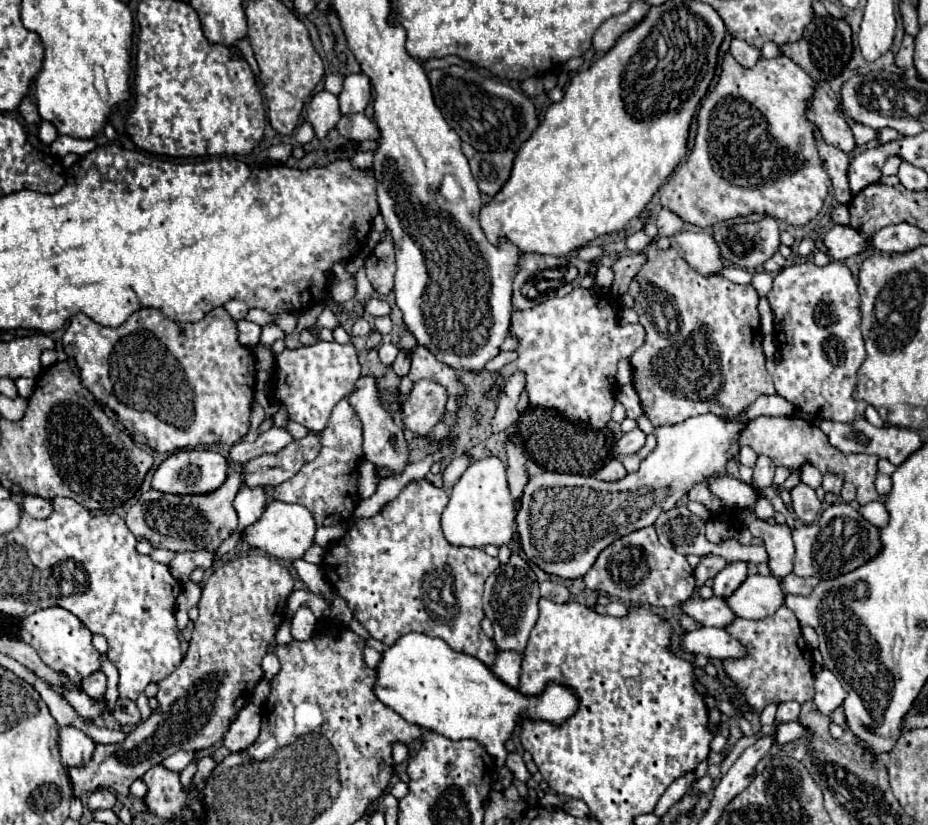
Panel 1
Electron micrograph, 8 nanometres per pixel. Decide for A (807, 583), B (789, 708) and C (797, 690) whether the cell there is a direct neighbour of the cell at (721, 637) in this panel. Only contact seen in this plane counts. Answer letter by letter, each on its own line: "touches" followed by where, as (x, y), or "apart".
A: apart
B: apart
C: touches (742, 644)

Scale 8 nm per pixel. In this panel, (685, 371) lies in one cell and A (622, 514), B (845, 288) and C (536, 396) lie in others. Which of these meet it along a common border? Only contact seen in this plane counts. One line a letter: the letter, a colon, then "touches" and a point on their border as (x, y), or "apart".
A: touches (687, 418)
B: touches (771, 377)
C: touches (644, 340)

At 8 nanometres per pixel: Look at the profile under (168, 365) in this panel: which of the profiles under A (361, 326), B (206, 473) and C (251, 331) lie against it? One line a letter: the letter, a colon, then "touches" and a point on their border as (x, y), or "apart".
A: apart
B: touches (188, 449)
C: touches (238, 338)

